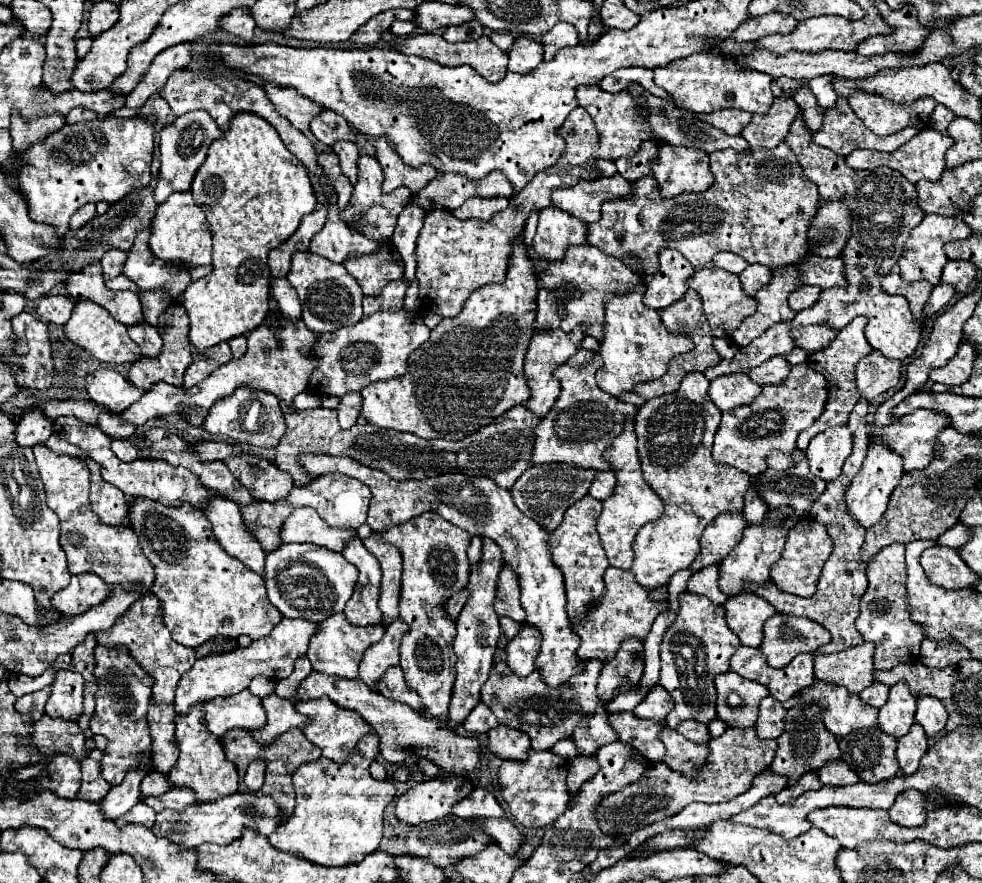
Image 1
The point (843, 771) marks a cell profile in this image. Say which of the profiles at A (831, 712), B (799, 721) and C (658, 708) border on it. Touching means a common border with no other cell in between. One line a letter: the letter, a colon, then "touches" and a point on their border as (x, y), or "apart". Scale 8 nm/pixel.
A: apart
B: touches (828, 764)
C: apart

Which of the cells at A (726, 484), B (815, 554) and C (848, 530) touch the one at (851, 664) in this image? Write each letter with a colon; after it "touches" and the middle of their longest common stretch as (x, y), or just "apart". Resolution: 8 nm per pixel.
A: apart
B: apart
C: touches (840, 650)

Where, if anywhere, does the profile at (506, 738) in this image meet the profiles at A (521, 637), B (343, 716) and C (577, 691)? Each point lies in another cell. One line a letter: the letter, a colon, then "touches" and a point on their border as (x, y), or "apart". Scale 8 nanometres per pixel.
A: apart
B: apart
C: touches (519, 730)

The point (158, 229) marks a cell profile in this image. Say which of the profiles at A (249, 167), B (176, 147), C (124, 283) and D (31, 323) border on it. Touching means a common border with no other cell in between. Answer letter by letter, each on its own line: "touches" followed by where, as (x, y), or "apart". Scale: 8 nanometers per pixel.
A: touches (199, 206)
B: touches (172, 194)
C: apart
D: apart

